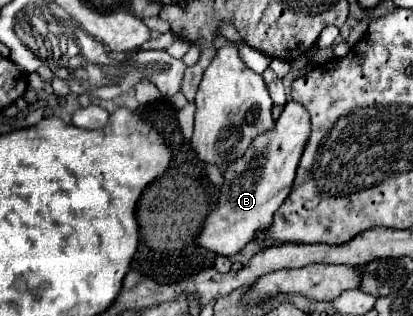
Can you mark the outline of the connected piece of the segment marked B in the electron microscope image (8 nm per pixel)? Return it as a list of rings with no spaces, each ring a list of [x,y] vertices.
[[[288,102],[274,128],[262,132],[260,138],[256,136],[244,156],[220,170],[224,176],[224,186],[220,188],[218,206],[206,216],[196,238],[198,246],[220,256],[234,256],[260,232],[272,226],[276,210],[284,204],[292,190],[298,160],[308,140],[308,130],[308,112],[298,102]]]

